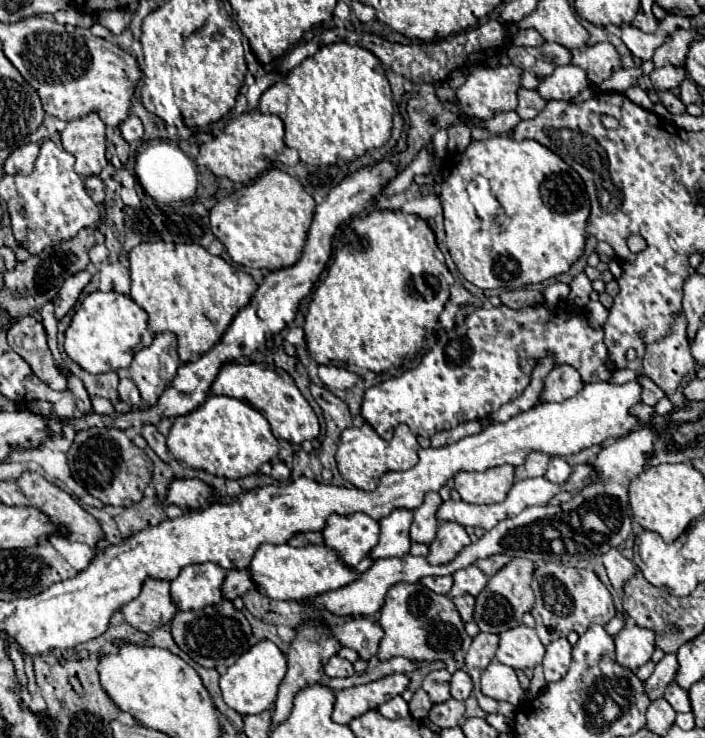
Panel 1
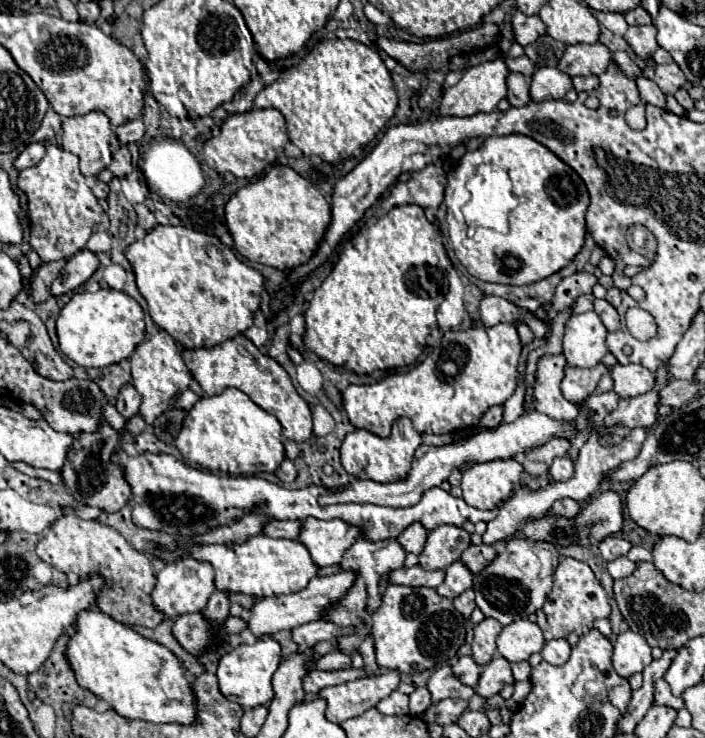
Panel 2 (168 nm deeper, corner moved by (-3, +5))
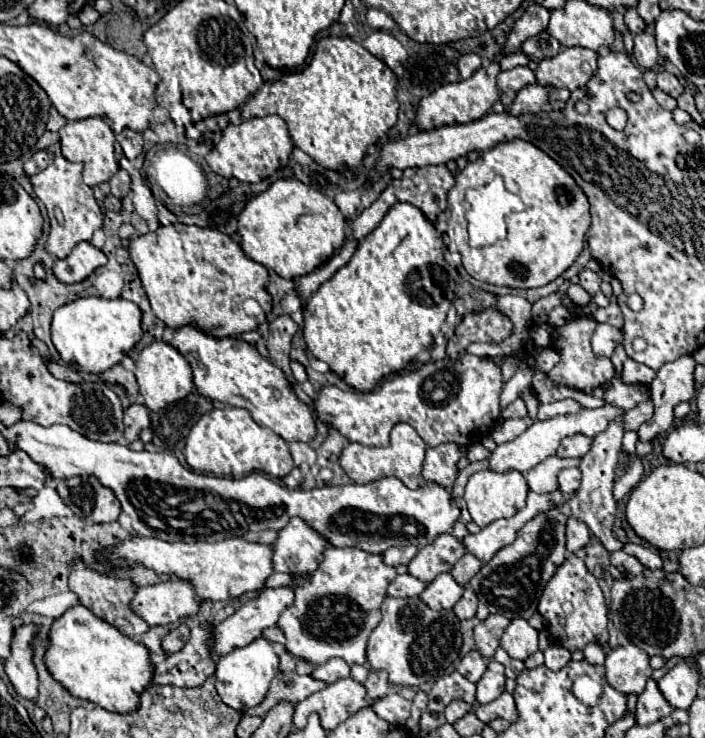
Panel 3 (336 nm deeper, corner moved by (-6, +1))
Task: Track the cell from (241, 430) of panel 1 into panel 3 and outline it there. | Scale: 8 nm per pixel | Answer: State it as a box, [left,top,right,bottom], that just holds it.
[183,406,293,478]

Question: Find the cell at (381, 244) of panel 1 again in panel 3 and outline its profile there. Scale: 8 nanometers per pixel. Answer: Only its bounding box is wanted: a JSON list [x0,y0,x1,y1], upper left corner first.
[303,204,451,390]

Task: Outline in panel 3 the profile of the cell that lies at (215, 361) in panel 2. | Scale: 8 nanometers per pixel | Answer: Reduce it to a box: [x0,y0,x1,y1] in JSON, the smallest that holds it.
[169,326,315,442]

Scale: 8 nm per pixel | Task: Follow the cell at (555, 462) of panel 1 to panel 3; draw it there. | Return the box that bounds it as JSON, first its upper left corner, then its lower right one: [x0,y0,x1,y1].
[559,468,581,494]

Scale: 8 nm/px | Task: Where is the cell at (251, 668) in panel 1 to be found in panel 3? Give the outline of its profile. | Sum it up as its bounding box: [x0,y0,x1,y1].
[215,638,279,710]

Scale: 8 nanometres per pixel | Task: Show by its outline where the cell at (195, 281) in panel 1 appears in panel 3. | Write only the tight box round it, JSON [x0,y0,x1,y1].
[129,222,271,338]

